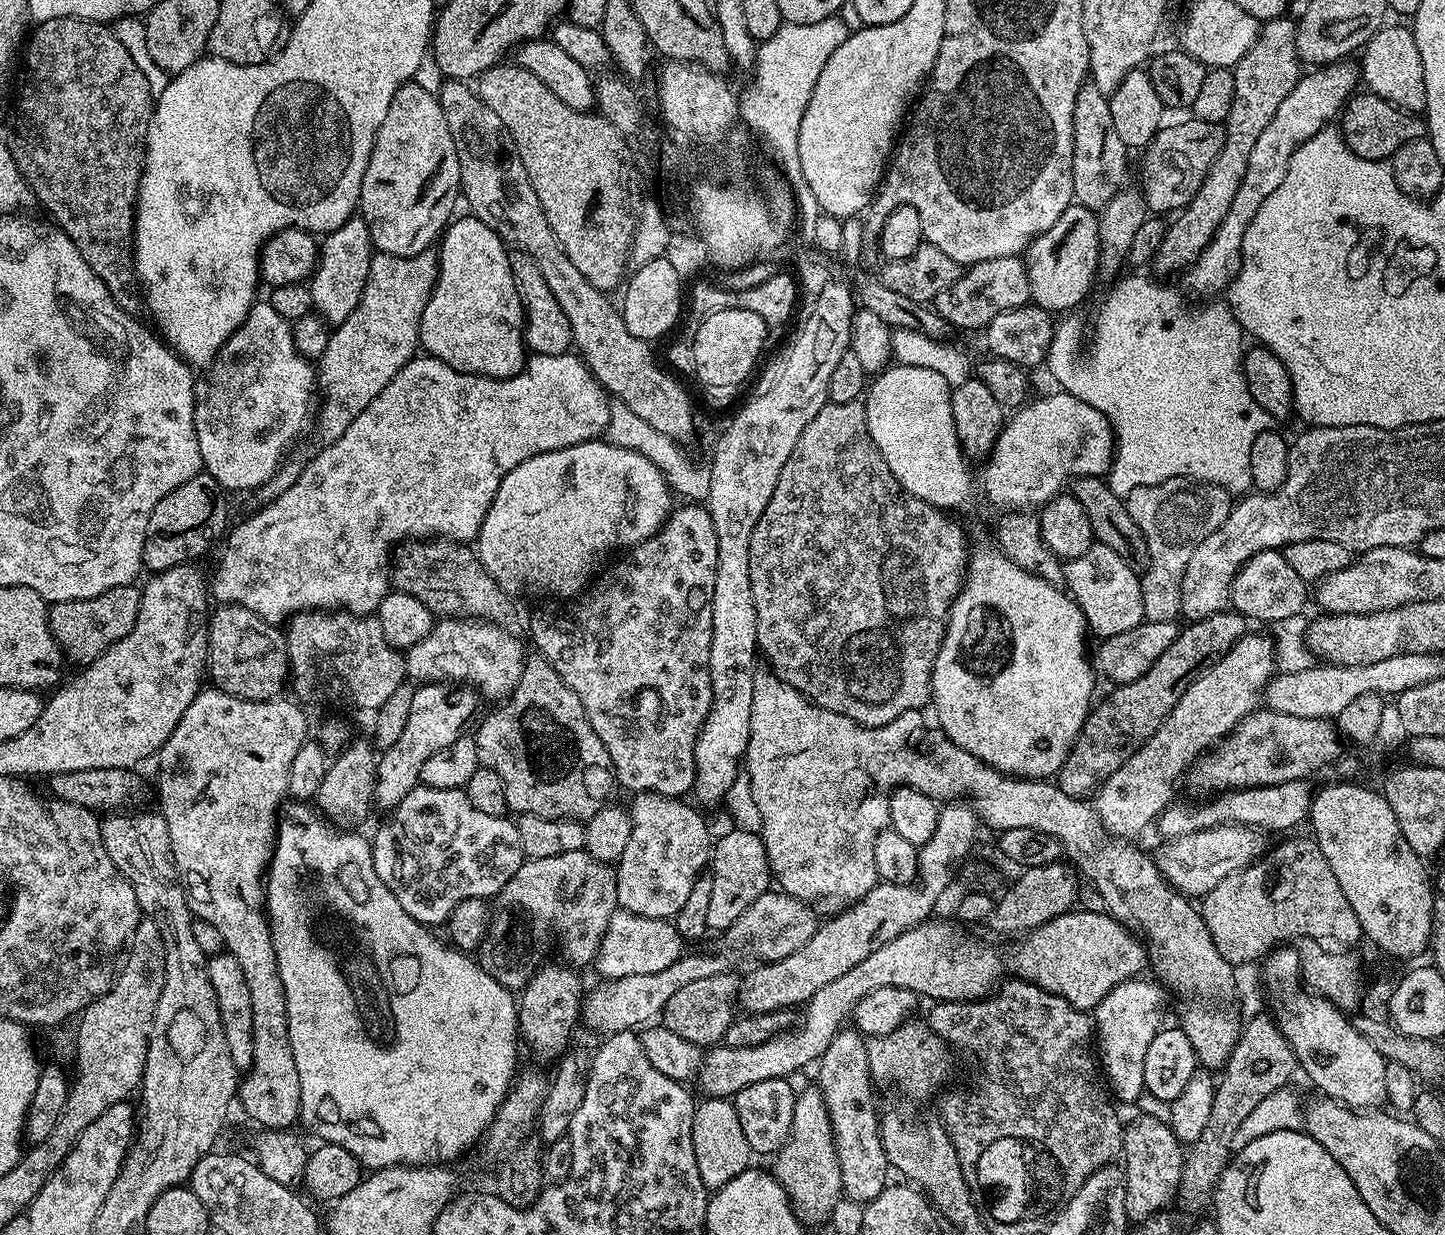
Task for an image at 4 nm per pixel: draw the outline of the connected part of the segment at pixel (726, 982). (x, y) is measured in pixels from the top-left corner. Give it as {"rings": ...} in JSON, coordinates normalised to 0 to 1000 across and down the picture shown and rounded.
{"rings":[[[507,789],[492,790],[472,798],[472,802],[469,802],[461,811],[458,820],[458,829],[459,832],[466,834],[469,840],[475,840],[475,844],[482,845],[486,850],[490,850],[500,843],[502,834],[508,825],[507,819],[510,819],[510,816],[510,791],[507,791]]]}

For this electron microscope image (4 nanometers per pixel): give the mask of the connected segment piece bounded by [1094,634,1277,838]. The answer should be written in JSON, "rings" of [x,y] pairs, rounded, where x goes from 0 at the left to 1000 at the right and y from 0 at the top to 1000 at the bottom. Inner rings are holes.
{"rings":[[[866,514],[860,515],[840,540],[826,551],[815,565],[815,572],[810,575],[807,585],[761,636],[757,653],[765,674],[786,679],[815,647],[814,634],[817,634],[825,619],[873,572],[873,561],[884,543],[883,525],[877,514]]]}

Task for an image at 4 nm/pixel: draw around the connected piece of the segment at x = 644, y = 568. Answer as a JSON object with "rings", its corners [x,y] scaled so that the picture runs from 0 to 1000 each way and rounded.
{"rings":[[[482,406],[471,407],[462,418],[462,422],[450,436],[434,445],[428,451],[427,457],[421,456],[408,472],[407,475],[391,491],[388,496],[374,496],[368,502],[368,518],[371,521],[370,527],[386,543],[389,552],[400,562],[400,568],[406,575],[406,581],[408,588],[411,588],[411,594],[417,598],[417,604],[419,604],[423,623],[427,636],[435,638],[435,642],[455,641],[459,645],[473,646],[479,640],[479,634],[482,629],[480,623],[480,601],[484,589],[487,587],[489,578],[493,568],[493,553],[491,552],[491,520],[493,519],[493,488],[494,487],[494,465],[497,458],[497,436],[494,432],[494,423],[491,419],[489,411]]]}

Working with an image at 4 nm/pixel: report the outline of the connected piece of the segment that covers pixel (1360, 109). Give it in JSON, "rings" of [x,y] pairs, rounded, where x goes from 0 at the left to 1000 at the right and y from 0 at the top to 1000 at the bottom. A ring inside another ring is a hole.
{"rings":[[[944,73],[936,77],[931,84],[926,97],[926,106],[930,111],[931,118],[934,118],[940,128],[960,130],[967,121],[967,118],[976,113],[986,113],[988,102],[985,93],[975,92],[962,82]]]}

